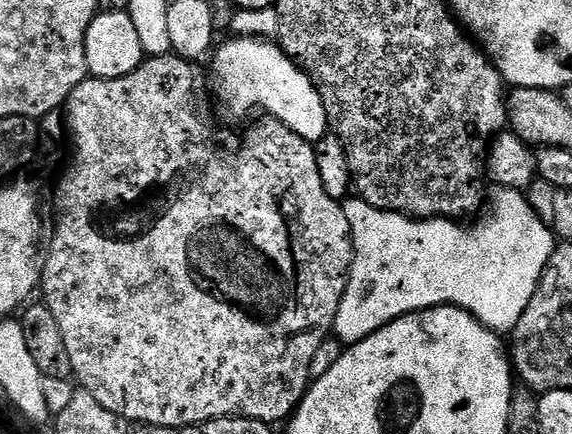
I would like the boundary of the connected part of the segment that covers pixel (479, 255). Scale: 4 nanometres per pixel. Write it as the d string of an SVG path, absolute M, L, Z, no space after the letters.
M500 187L492 197L492 210L488 213L485 221L477 223L473 229L463 229L461 222L447 217L425 217L417 219L407 213L393 213L391 209L379 209L364 201L359 195L352 195L343 202L344 214L352 228L352 270L348 273L348 286L342 295L342 303L338 307L336 324L334 326L334 336L340 340L341 345L347 347L356 345L362 339L366 339L374 331L378 331L383 325L389 325L394 319L398 319L404 313L417 313L419 309L429 309L434 305L459 305L461 309L468 310L474 314L485 326L501 335L511 334L512 328L522 319L522 311L530 307L530 299L538 287L540 277L544 274L544 269L548 266L548 260L554 248L554 233L549 222L544 221L536 214L536 209L524 198L525 194L519 189L511 187Z

